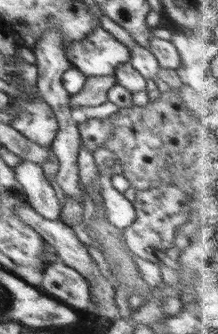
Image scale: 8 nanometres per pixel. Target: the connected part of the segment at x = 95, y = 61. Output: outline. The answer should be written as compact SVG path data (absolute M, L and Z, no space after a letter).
M96 27L84 41L65 50L71 68L86 76L114 75L117 66L130 61L130 50L103 27Z

